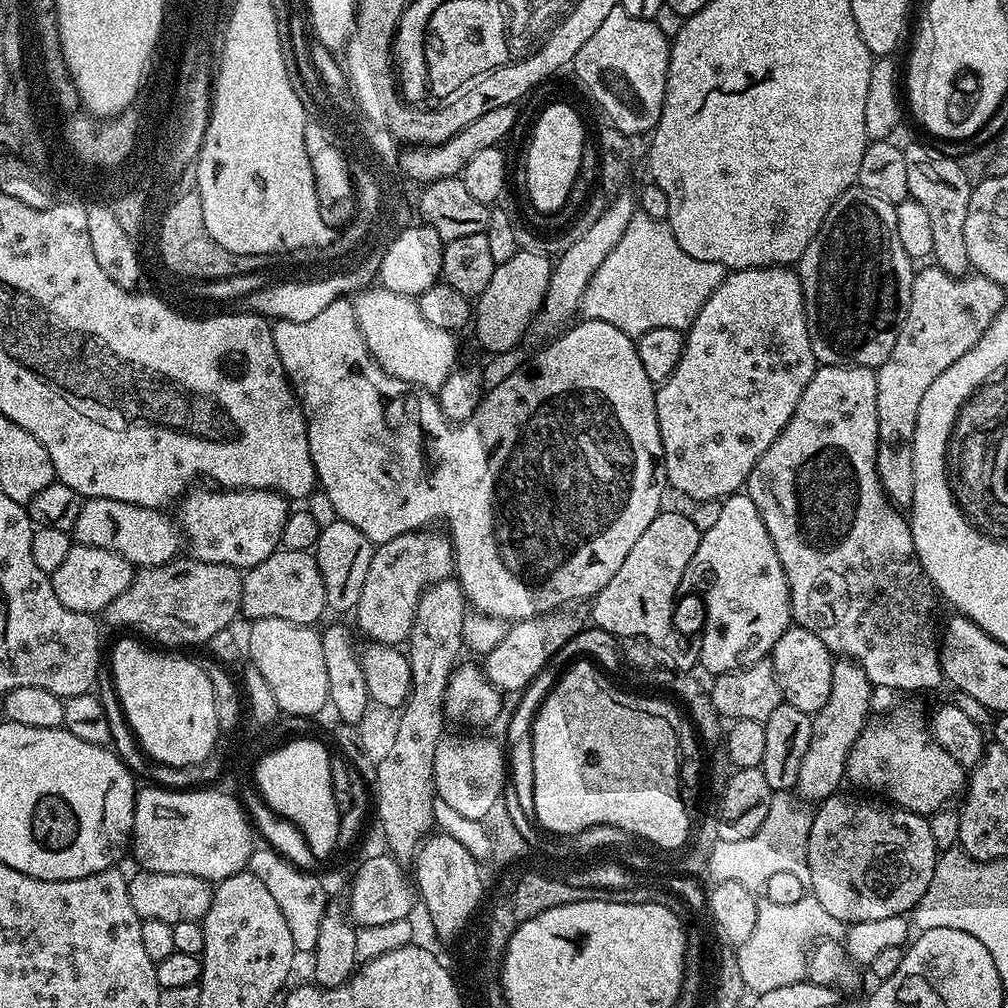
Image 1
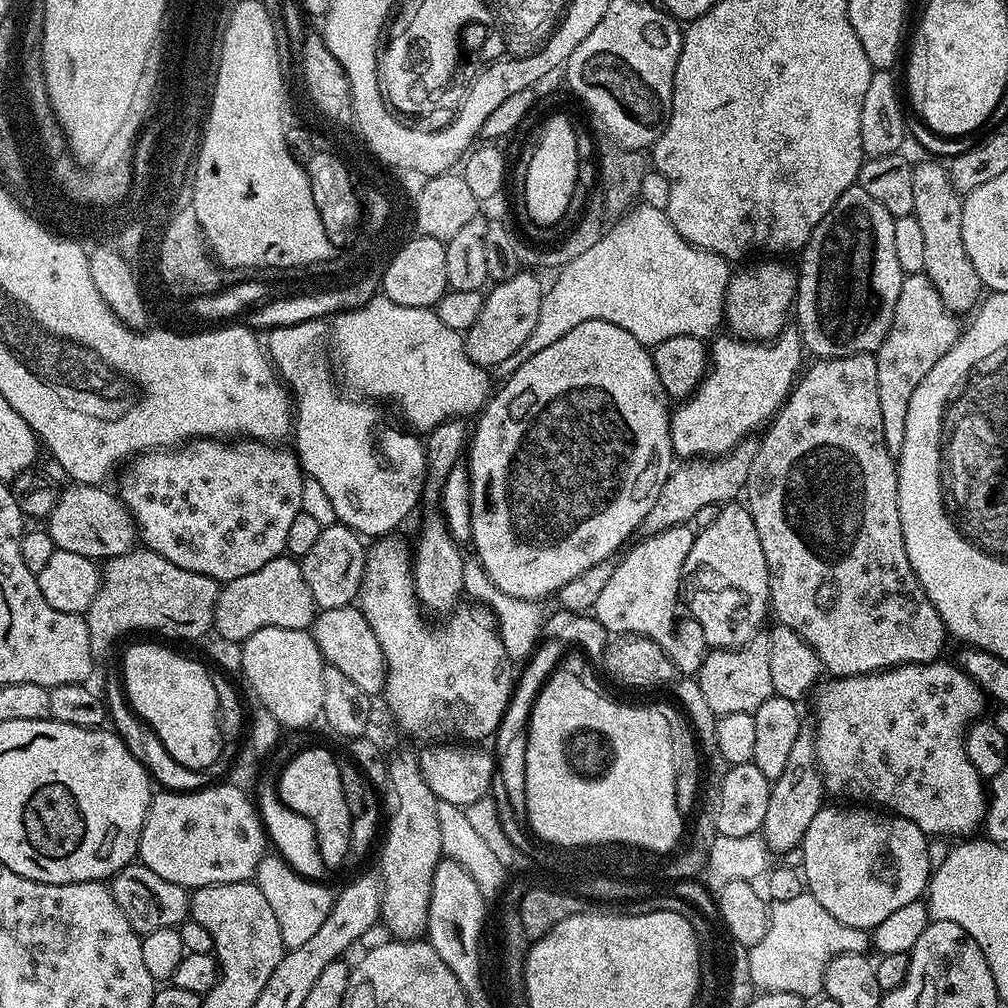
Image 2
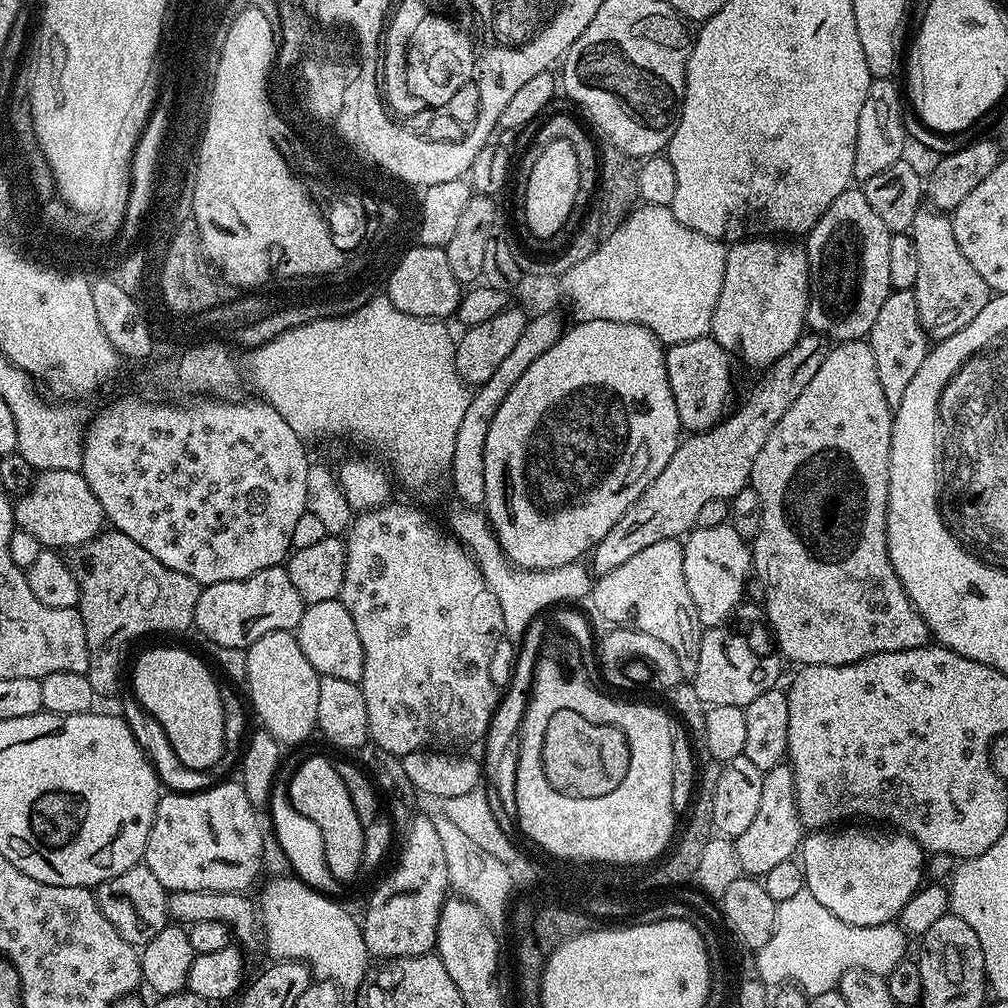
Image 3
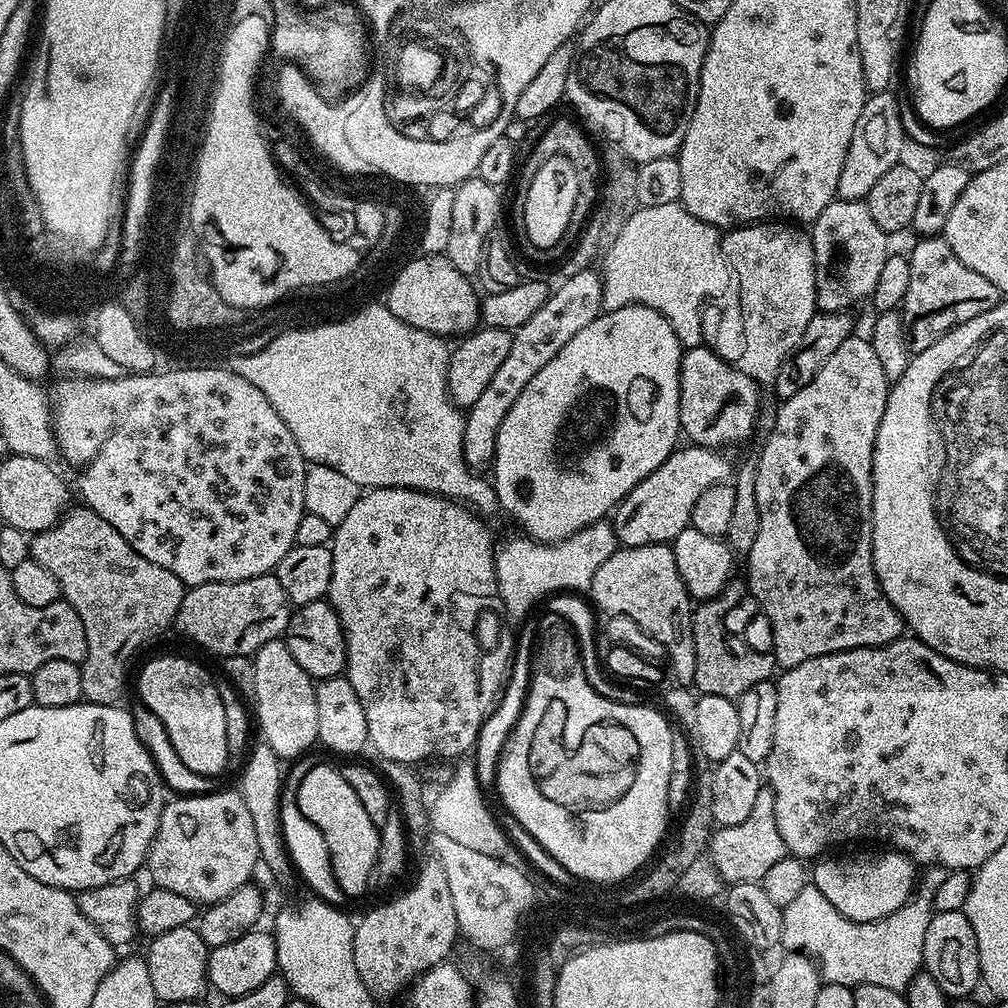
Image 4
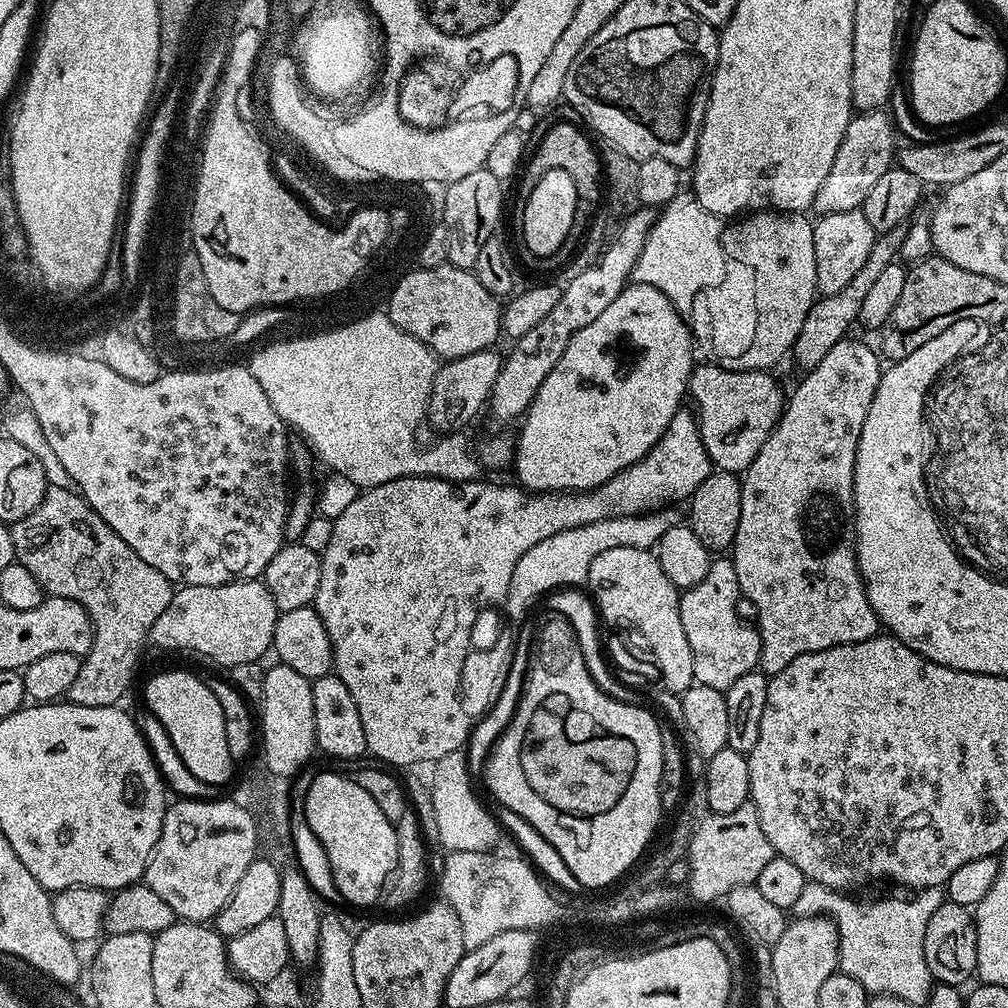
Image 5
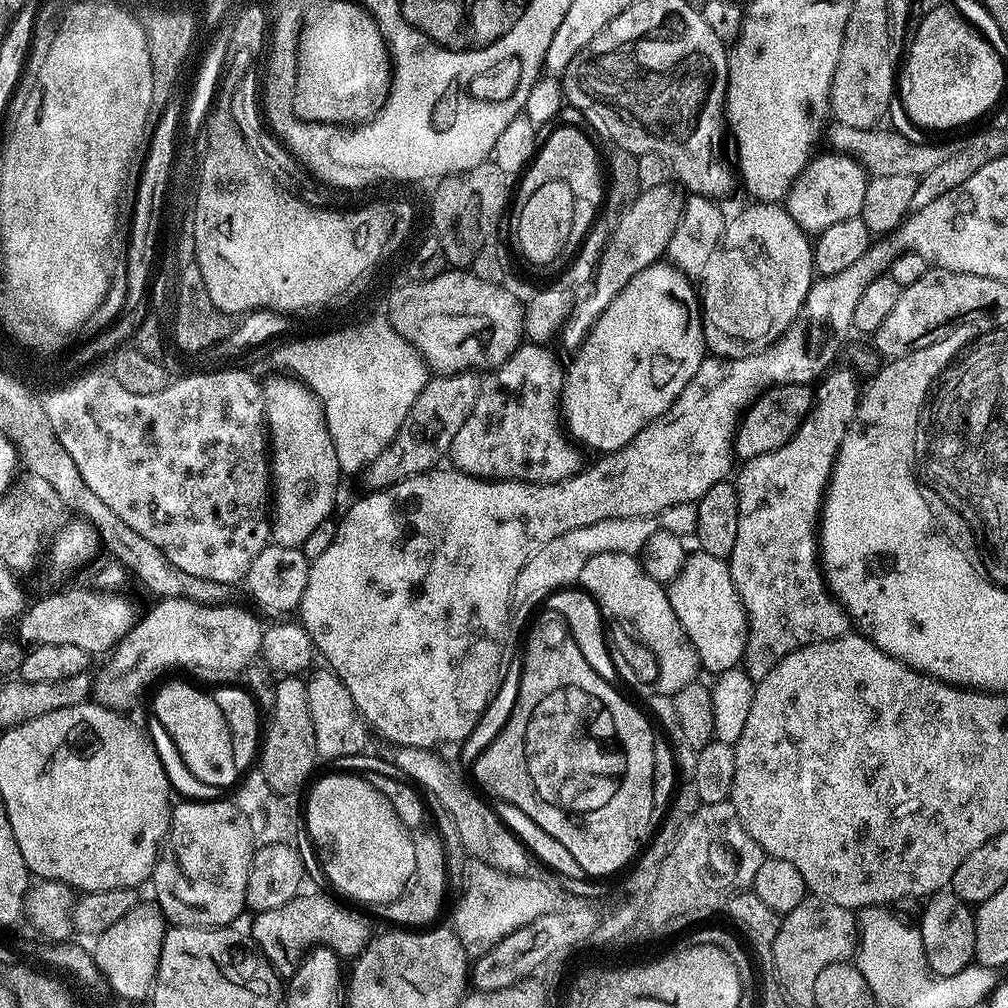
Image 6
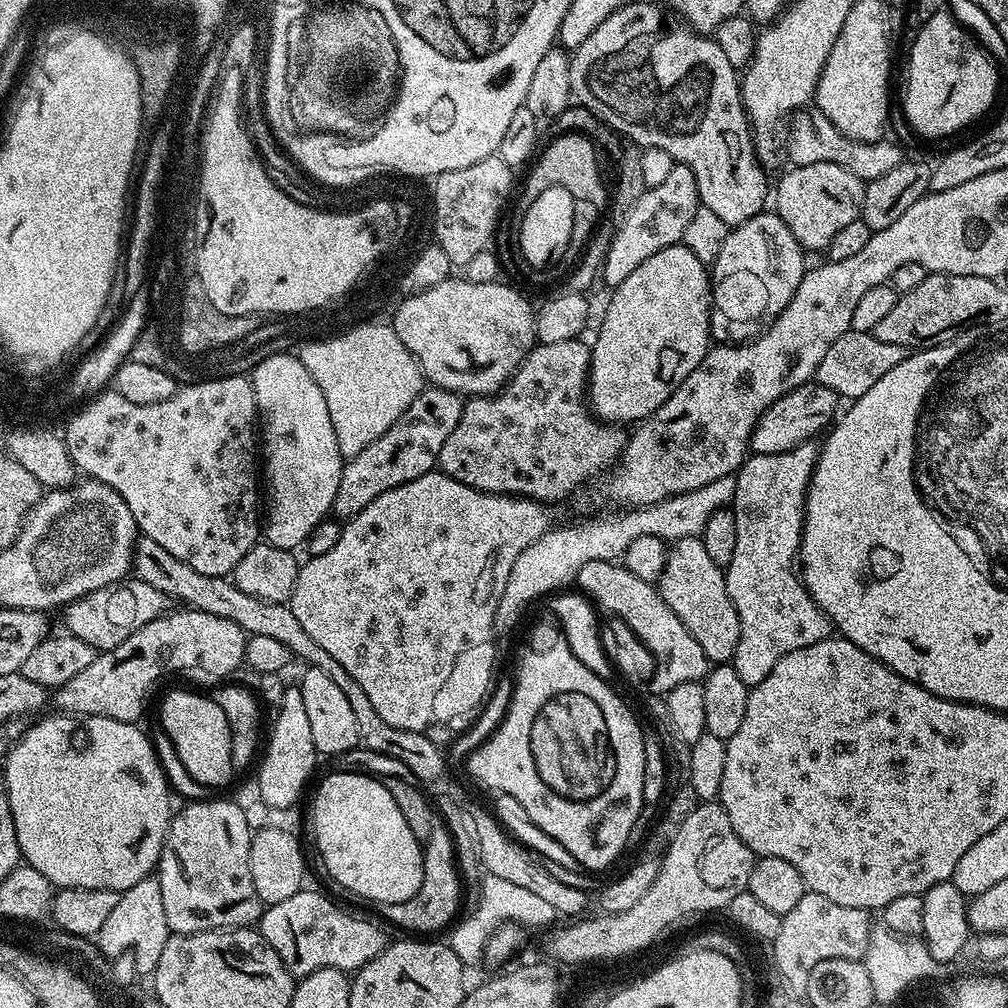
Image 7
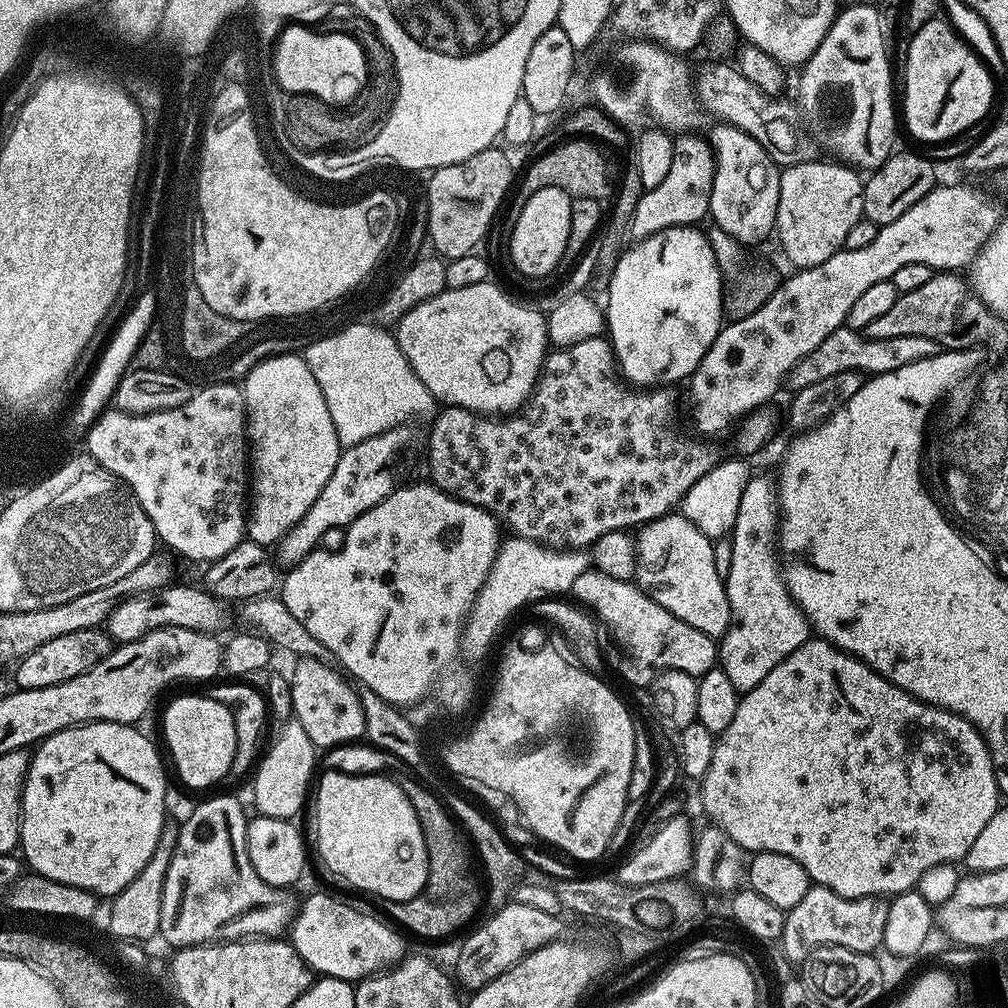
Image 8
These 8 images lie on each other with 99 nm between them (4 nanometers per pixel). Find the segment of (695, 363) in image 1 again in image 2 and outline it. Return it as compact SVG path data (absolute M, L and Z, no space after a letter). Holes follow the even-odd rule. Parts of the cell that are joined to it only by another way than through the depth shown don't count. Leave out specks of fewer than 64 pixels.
M785 327L780 335L767 342L745 340L735 334L727 335L717 335L711 341L713 344L710 344L710 359L703 380L687 400L679 401L670 412L672 450L677 457L684 456L680 458L685 461L724 456L728 452L733 452L742 441L759 433L779 412L801 375L800 363L803 362L804 356L806 357L806 349L795 327Z

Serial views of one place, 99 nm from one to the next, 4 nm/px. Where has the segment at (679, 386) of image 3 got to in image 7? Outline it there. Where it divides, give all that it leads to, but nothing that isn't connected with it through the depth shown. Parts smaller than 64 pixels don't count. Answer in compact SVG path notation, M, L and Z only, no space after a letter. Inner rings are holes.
M815 382L790 390L758 418L752 431L751 451L758 456L782 454L786 450L794 450L800 444L809 443L816 438L812 436L819 437L833 423L837 415L836 403L838 403L836 392Z

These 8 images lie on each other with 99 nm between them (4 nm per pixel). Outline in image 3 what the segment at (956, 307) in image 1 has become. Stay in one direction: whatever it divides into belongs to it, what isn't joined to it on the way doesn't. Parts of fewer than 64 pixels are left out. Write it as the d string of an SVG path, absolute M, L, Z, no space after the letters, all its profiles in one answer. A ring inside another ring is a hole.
M897 288L889 294L866 339L870 350L874 350L882 394L886 394L886 402L895 410L898 402L902 402L902 394L906 394L906 386L910 386L910 378L918 374L918 366L927 358L930 347L930 337L918 322L918 306L911 290Z

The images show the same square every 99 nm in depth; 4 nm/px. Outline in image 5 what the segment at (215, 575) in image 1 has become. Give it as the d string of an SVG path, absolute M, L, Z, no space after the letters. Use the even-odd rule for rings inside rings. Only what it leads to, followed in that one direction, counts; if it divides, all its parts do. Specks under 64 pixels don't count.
M49 487L40 505L21 520L15 521L11 529L19 564L26 566L26 570L38 578L48 596L77 600L86 610L94 629L92 645L81 659L78 678L74 678L70 686L67 703L95 708L119 705L132 684L132 675L136 672L144 640L146 644L154 622L158 622L158 614L170 606L174 591L172 581L154 570L150 562L142 562L142 558L138 558L138 554L134 554L134 550L130 550L130 546L126 546L126 542L122 542L122 538L118 538L110 526L106 526L103 518L84 501L79 491L72 488Z

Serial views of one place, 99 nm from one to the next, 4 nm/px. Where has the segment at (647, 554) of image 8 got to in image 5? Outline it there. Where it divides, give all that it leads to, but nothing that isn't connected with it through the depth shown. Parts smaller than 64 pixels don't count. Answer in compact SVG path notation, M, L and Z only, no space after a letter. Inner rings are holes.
M713 559L706 578L698 586L683 589L680 594L682 631L690 642L690 654L694 654L694 681L702 686L714 686L714 690L727 692L742 674L757 671L760 663L760 634L755 627L744 624L736 607L742 604L738 574L734 574L731 559Z

